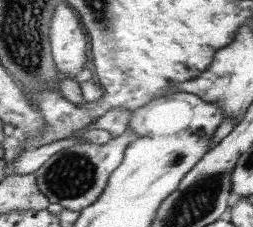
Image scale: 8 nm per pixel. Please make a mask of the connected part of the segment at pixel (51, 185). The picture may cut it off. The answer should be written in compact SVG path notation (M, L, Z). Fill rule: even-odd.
M127 128L125 133L112 137L106 144L85 142L57 152L36 172L41 192L46 194L53 204L61 204L65 209L83 211L103 195L111 174L121 166L127 148L135 138L133 128Z

